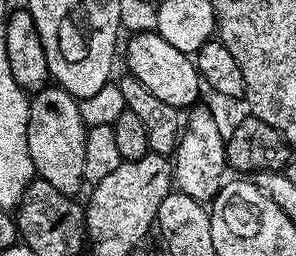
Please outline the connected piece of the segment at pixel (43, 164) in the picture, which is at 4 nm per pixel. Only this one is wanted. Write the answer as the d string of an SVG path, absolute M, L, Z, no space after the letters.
M47 86L29 97L30 113L28 114L28 154L32 154L34 171L37 179L56 186L60 194L77 197L78 191L84 188L84 138L87 126L78 109L78 101L63 88Z

